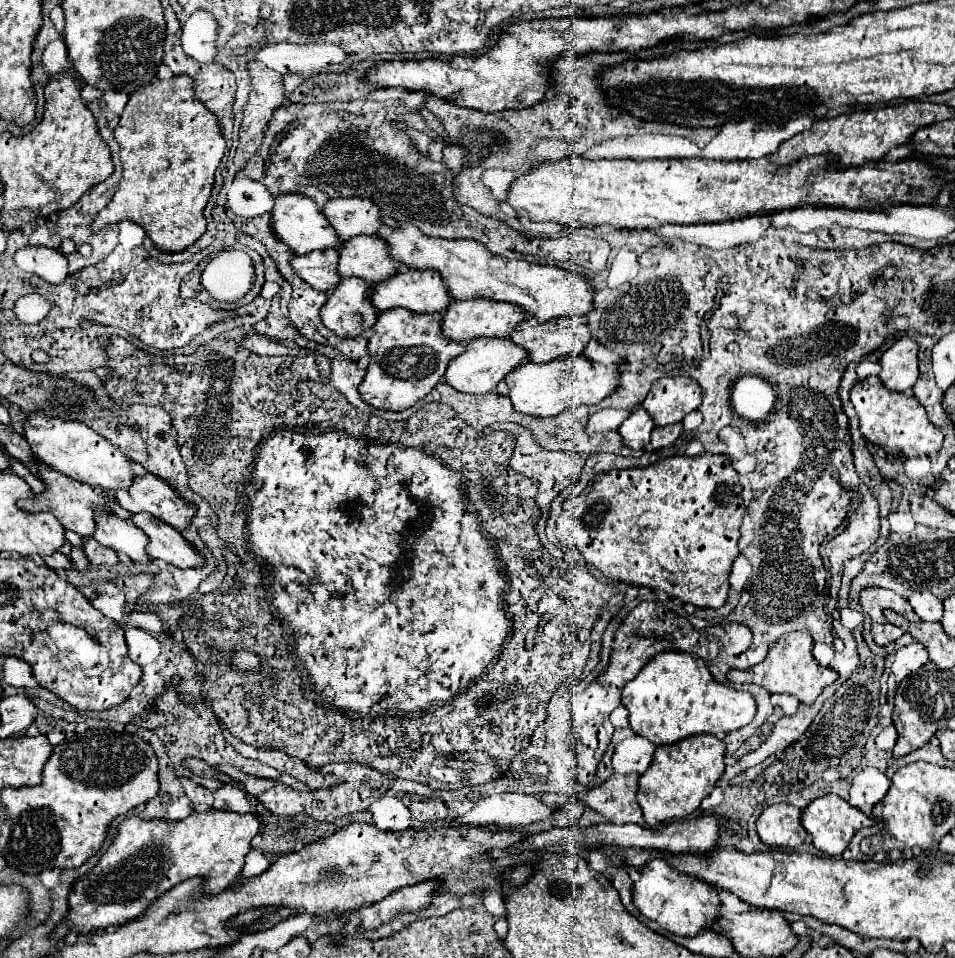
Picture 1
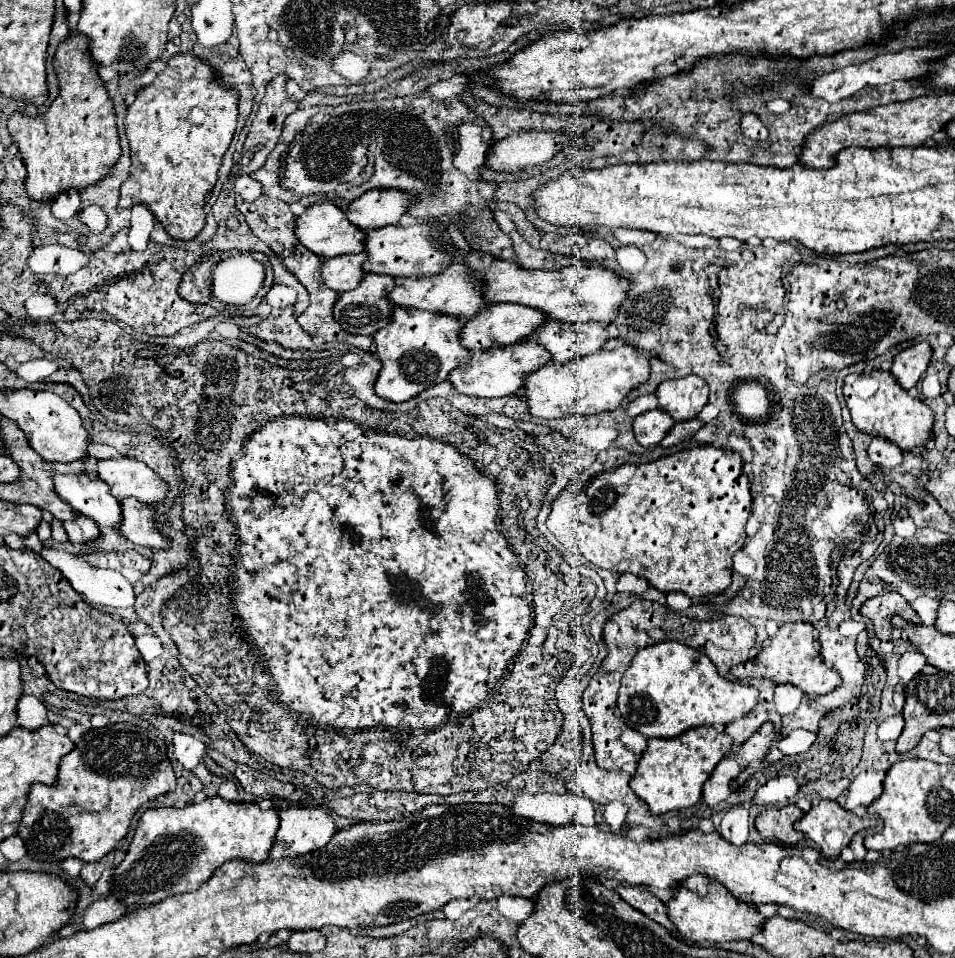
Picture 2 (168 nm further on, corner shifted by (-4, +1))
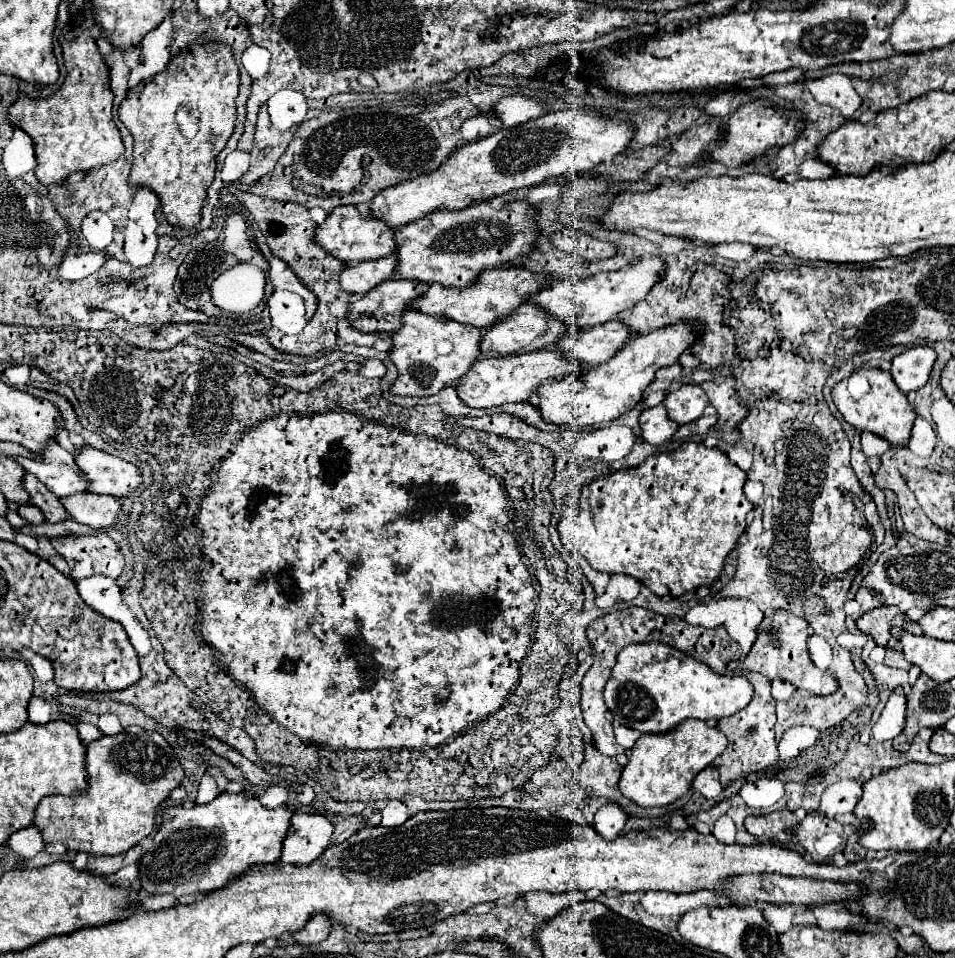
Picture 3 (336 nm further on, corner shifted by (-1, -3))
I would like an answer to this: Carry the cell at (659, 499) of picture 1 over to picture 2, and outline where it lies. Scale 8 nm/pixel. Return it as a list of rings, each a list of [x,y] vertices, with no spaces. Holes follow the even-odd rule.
[[[698,446],[698,448],[676,452],[672,456],[658,458],[656,462],[650,462],[650,464],[622,464],[620,468],[616,468],[612,472],[602,472],[598,476],[594,476],[592,482],[584,488],[584,492],[580,494],[580,498],[574,506],[574,510],[578,514],[582,514],[582,518],[578,518],[578,522],[574,522],[574,526],[578,526],[578,532],[572,532],[572,534],[574,534],[574,542],[580,548],[580,552],[584,554],[584,558],[598,568],[612,570],[612,572],[618,572],[618,574],[632,572],[640,578],[646,578],[654,588],[658,588],[664,594],[676,590],[676,592],[684,592],[690,598],[702,598],[702,596],[710,596],[710,594],[720,594],[730,586],[732,556],[744,544],[744,538],[746,538],[744,528],[746,528],[746,522],[748,522],[748,516],[750,516],[750,504],[752,504],[750,482],[748,482],[746,474],[742,472],[740,454],[738,452],[724,452],[722,448],[714,448],[714,446]]]

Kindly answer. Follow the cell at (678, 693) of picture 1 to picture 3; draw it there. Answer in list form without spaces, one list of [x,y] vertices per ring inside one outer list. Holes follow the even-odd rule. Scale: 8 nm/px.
[[[661,642],[625,646],[617,654],[617,664],[605,686],[605,704],[615,722],[645,734],[669,732],[687,718],[719,720],[731,716],[743,710],[751,698],[753,686],[743,676],[715,674],[705,662]]]

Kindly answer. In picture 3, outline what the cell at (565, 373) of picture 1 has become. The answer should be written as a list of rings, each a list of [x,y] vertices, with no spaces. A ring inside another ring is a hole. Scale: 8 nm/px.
[[[669,324],[649,334],[631,336],[623,350],[619,350],[609,362],[591,368],[587,374],[579,378],[563,378],[563,380],[545,380],[539,390],[539,410],[545,422],[551,424],[571,424],[571,426],[593,426],[599,422],[611,422],[621,414],[635,408],[635,404],[643,398],[645,388],[653,382],[657,370],[677,364],[679,356],[695,344],[699,336],[699,328],[691,324]]]

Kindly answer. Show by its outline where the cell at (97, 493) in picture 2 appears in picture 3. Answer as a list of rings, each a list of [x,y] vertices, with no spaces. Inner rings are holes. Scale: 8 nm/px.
[[[55,440],[45,448],[45,452],[37,458],[21,458],[17,456],[17,462],[33,472],[55,496],[71,496],[79,490],[87,490],[89,480],[75,464],[73,456],[63,450]]]

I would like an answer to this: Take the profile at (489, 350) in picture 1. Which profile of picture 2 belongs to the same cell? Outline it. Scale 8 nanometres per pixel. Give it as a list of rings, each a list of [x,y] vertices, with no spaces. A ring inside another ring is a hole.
[[[528,338],[524,342],[516,342],[508,348],[490,348],[490,350],[480,350],[472,352],[472,358],[468,364],[454,368],[448,374],[448,380],[452,386],[474,398],[500,398],[500,396],[512,396],[518,392],[518,388],[524,384],[524,376],[538,370],[550,360],[550,352],[540,346],[536,340]]]

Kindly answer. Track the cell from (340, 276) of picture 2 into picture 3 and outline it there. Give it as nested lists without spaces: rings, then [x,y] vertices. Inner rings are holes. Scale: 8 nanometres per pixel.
[[[393,254],[389,258],[367,260],[355,266],[347,266],[341,272],[341,288],[351,294],[365,294],[377,284],[393,278]]]

